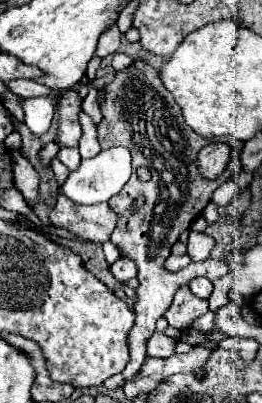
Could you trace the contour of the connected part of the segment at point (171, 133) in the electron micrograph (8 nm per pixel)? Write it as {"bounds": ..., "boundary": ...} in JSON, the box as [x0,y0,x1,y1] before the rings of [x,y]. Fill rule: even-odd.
{"bounds":[97,61,243,379],"boundary":[[[133,61],[133,65],[125,71],[119,71],[115,81],[107,85],[105,89],[105,101],[101,105],[103,121],[97,127],[99,143],[101,149],[117,147],[123,145],[131,151],[132,175],[123,189],[117,195],[109,199],[108,204],[113,211],[117,211],[119,220],[117,228],[111,235],[111,241],[121,249],[121,255],[131,257],[137,263],[137,299],[135,299],[135,325],[129,333],[129,351],[131,351],[131,361],[123,369],[125,379],[133,379],[139,371],[141,365],[147,359],[145,353],[145,343],[155,331],[157,319],[169,309],[175,291],[181,285],[187,285],[195,277],[207,277],[209,281],[215,281],[223,275],[227,275],[227,263],[225,261],[215,261],[215,259],[205,259],[201,263],[191,263],[189,267],[169,273],[163,269],[165,259],[171,253],[173,243],[179,239],[179,235],[191,227],[195,217],[201,215],[205,205],[209,203],[213,191],[229,181],[235,173],[241,171],[241,161],[239,153],[243,149],[243,143],[237,141],[235,137],[223,137],[221,141],[231,147],[231,159],[225,167],[225,171],[209,181],[203,179],[201,173],[197,171],[197,153],[201,147],[219,141],[219,139],[203,139],[197,133],[193,133],[183,117],[181,109],[173,101],[171,93],[161,85],[159,71],[143,61]],[[139,165],[149,167],[153,173],[151,181],[143,182],[138,179],[136,169]],[[141,195],[145,203],[141,207],[135,207],[135,197]]]}

